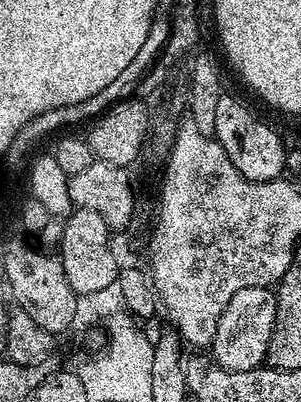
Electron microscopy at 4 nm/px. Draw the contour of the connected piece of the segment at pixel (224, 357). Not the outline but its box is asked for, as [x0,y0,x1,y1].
[211,287,277,373]

